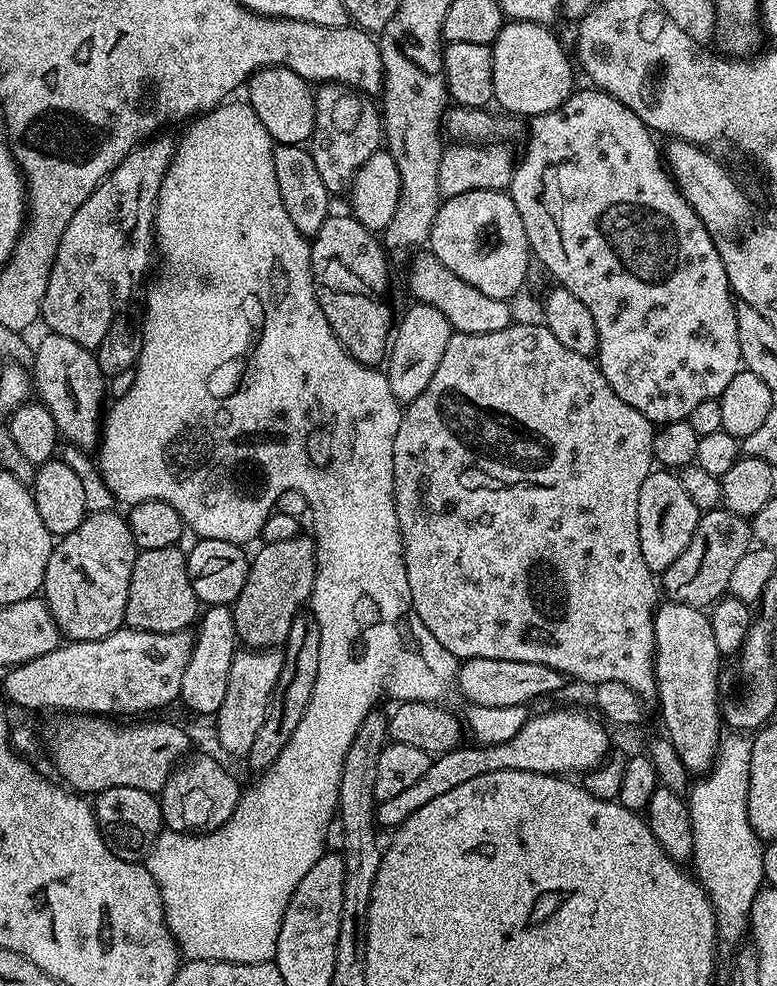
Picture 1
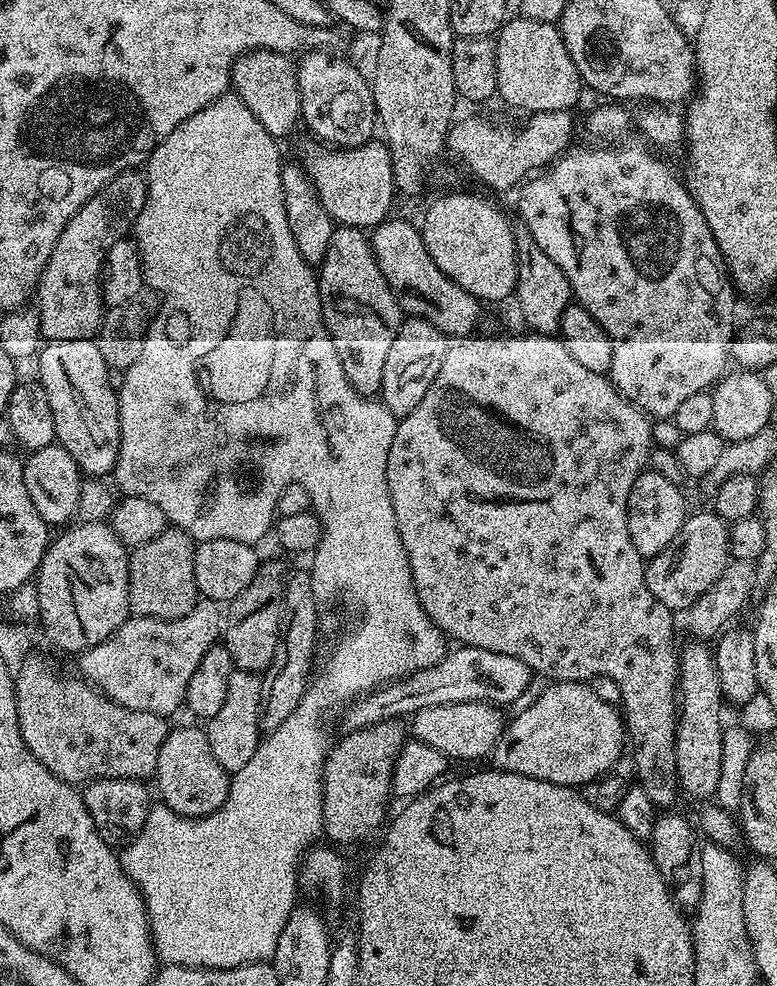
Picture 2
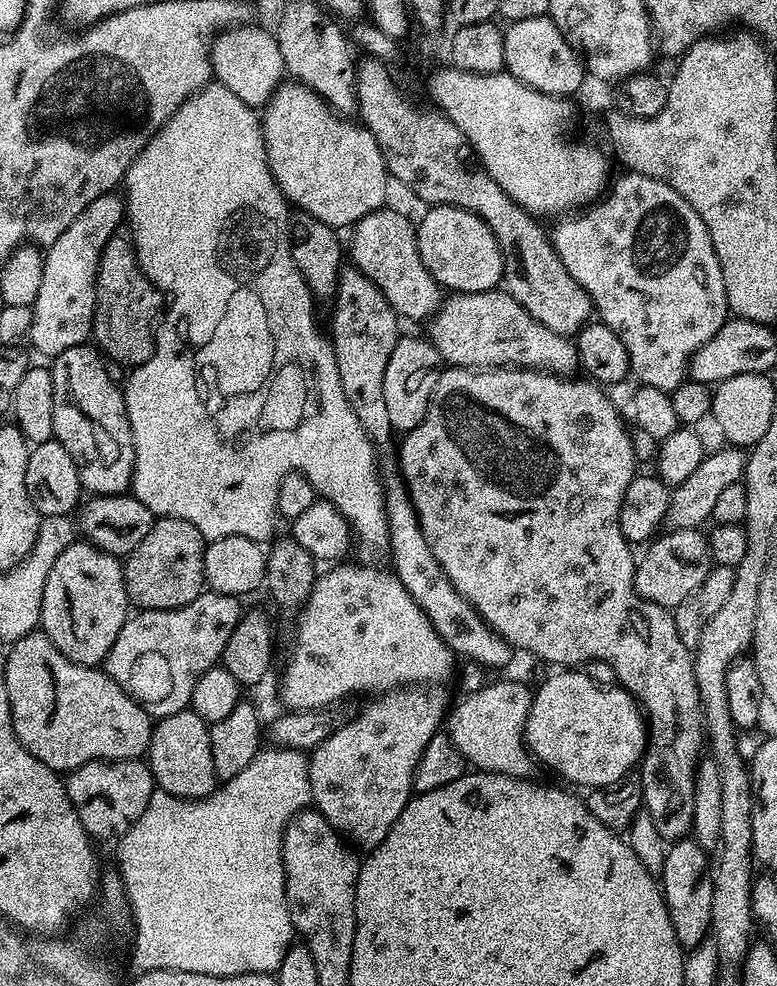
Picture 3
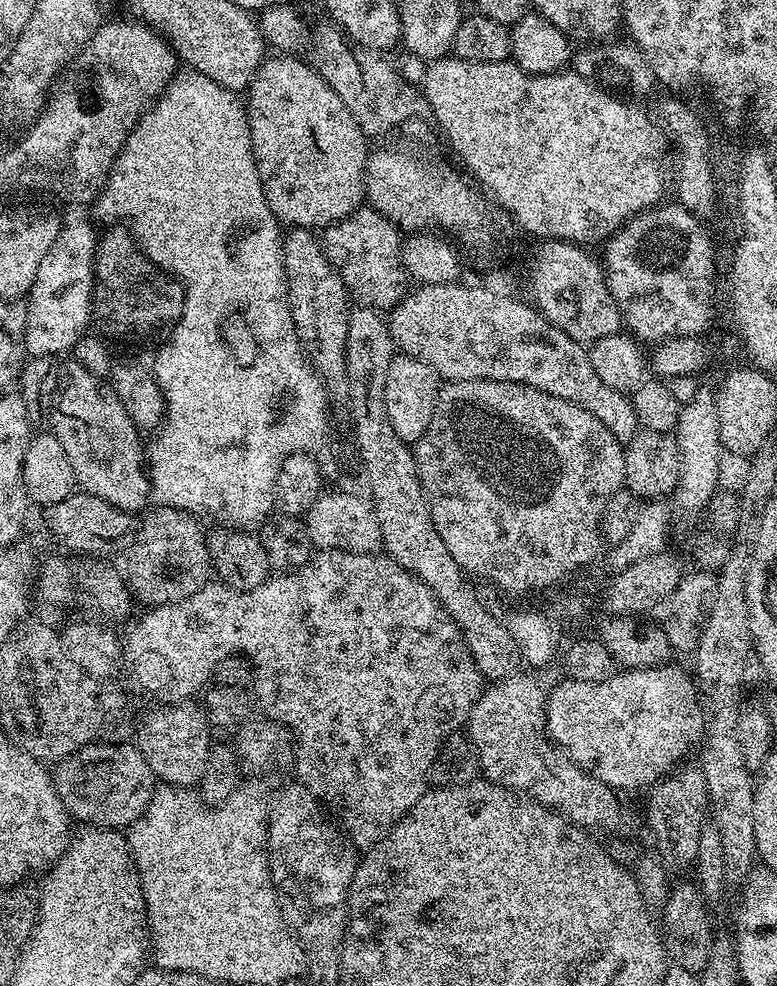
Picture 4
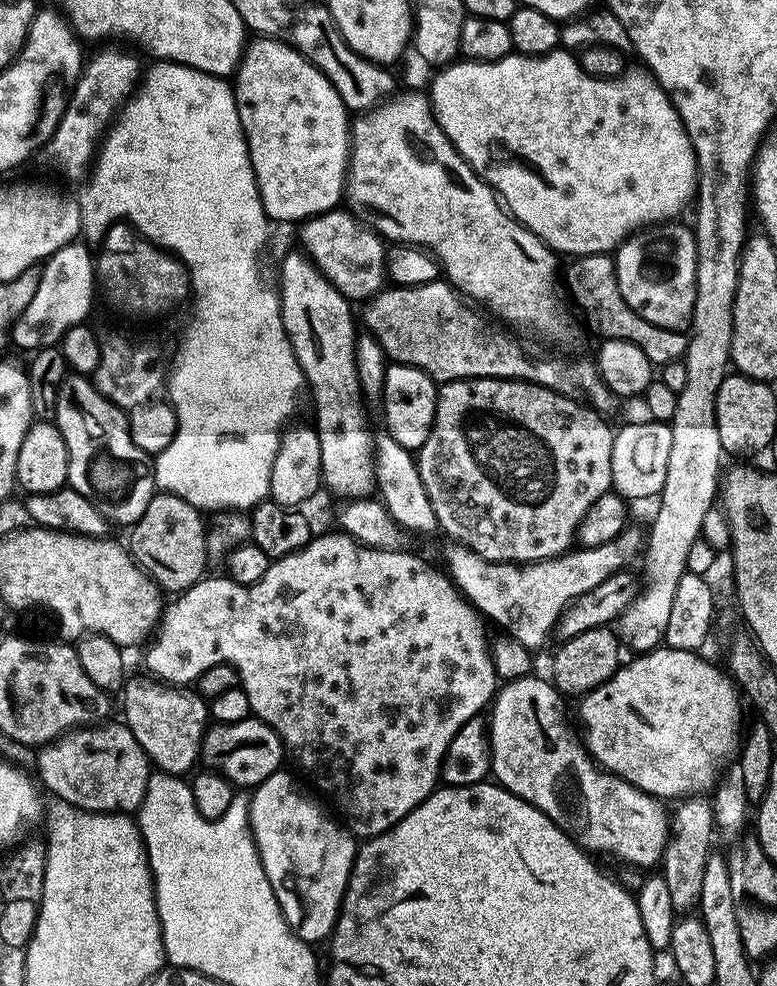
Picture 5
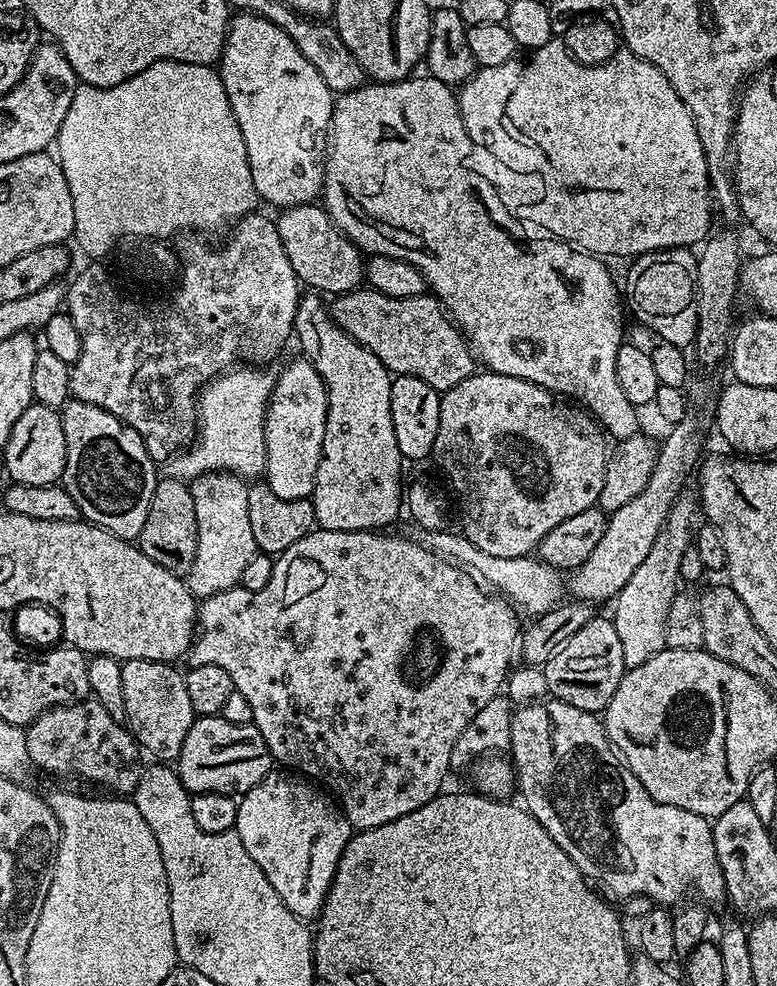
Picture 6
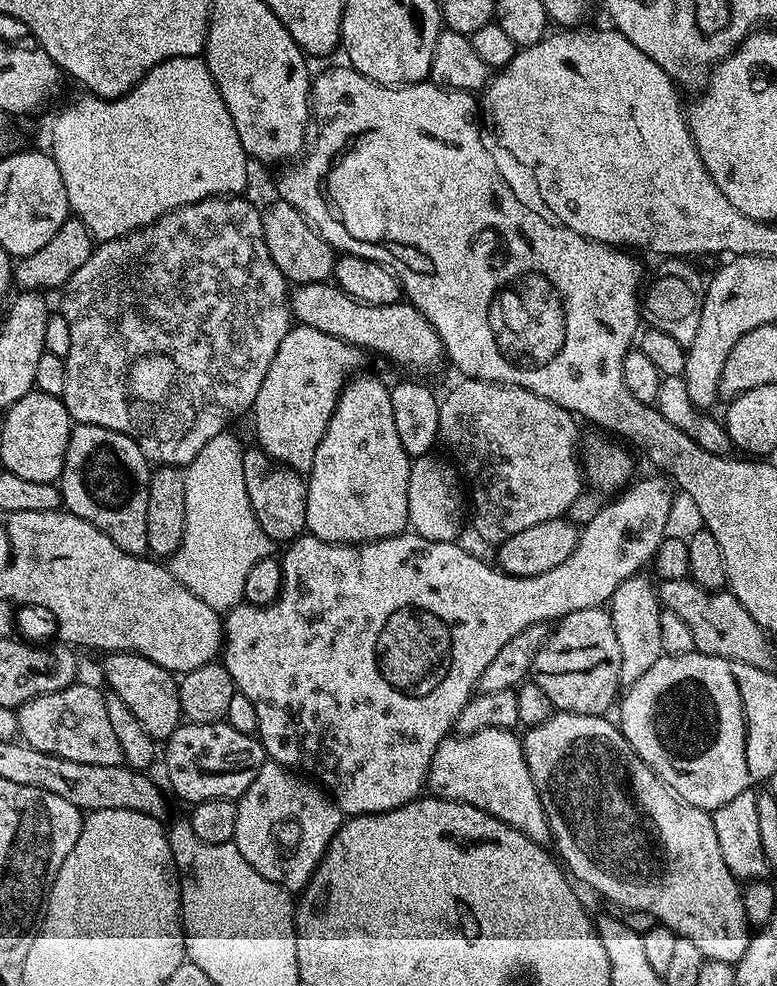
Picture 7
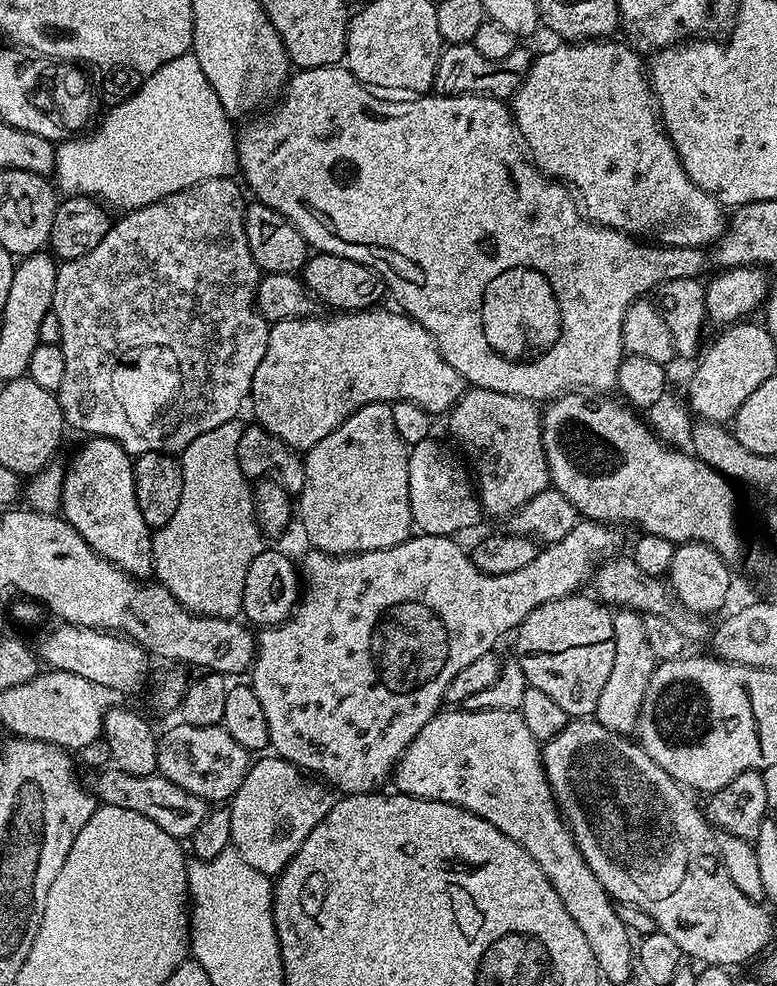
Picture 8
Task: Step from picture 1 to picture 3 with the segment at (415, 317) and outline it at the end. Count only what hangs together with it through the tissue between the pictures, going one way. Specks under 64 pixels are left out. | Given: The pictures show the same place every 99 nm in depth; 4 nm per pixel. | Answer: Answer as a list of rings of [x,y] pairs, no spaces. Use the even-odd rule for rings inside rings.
[[[401,335],[394,346],[394,354],[390,354],[390,362],[386,362],[382,394],[386,394],[386,410],[390,413],[393,429],[400,434],[406,434],[420,425],[442,371],[438,350],[431,340],[420,336]]]

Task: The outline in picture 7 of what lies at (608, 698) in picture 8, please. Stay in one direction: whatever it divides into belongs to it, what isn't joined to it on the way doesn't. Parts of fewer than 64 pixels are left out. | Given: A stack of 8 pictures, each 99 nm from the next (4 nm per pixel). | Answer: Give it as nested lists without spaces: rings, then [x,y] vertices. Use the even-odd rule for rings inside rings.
[[[644,574],[626,578],[618,590],[614,590],[610,601],[610,611],[614,622],[614,634],[618,634],[618,645],[621,650],[621,685],[627,686],[638,682],[660,656],[665,655],[662,646],[662,605],[657,585],[651,584]]]

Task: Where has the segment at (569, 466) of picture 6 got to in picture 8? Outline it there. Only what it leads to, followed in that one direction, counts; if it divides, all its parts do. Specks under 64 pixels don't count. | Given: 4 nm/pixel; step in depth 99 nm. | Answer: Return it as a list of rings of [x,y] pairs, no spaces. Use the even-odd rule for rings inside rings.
[[[469,387],[463,398],[447,413],[446,420],[453,438],[460,443],[459,451],[463,459],[470,465],[481,509],[487,515],[489,512],[490,515],[501,518],[513,516],[520,508],[526,507],[535,496],[550,487],[548,463],[540,429],[542,412],[533,401],[514,394],[502,394],[498,390]]]

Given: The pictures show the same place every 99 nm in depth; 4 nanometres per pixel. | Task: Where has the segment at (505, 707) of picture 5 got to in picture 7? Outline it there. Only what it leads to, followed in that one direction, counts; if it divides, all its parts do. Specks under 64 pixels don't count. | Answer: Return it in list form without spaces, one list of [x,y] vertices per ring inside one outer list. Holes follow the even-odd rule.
[[[556,710],[553,711],[550,718],[546,718],[546,722],[531,725],[525,731],[528,733],[523,733],[522,736],[526,766],[530,770],[530,778],[534,778],[538,798],[542,802],[548,825],[552,831],[551,843],[556,844],[555,851],[558,853],[563,867],[577,881],[580,879],[586,887],[593,888],[598,895],[605,896],[610,903],[621,904],[621,909],[649,911],[663,927],[669,928],[677,936],[690,938],[690,942],[694,942],[694,946],[698,946],[698,950],[702,950],[705,960],[735,964],[737,960],[742,958],[742,954],[746,954],[746,946],[750,939],[750,925],[744,909],[741,881],[737,880],[734,874],[730,874],[730,870],[726,870],[726,862],[722,862],[722,850],[718,846],[718,837],[714,835],[712,813],[705,812],[703,808],[698,806],[690,806],[690,802],[686,802],[678,793],[670,790],[670,786],[666,786],[666,782],[662,782],[662,778],[658,778],[658,774],[654,774],[654,770],[650,766],[646,766],[646,762],[642,762],[642,758],[638,758],[638,754],[630,746],[630,742],[626,742],[619,727],[613,721],[611,724],[608,719],[607,715],[591,716],[590,714],[574,714],[573,712]]]

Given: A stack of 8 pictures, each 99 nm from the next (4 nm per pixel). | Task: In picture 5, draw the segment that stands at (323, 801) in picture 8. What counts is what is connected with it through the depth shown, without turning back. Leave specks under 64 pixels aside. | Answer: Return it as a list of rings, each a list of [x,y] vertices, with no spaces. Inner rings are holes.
[[[287,770],[264,779],[249,797],[249,828],[267,881],[292,932],[311,944],[331,935],[356,857],[357,839],[336,820]]]

